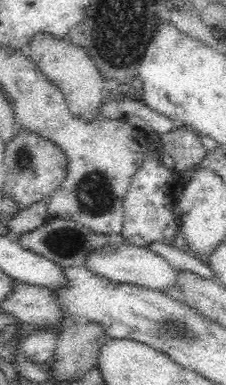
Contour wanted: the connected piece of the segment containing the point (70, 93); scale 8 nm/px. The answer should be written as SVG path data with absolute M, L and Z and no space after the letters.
M38 32L29 43L31 48L30 56L32 61L39 67L39 71L63 93L68 110L73 116L90 121L92 118L99 116L98 107L106 101L101 96L105 78L81 46L73 46L69 42L63 42L63 40L65 38L58 39L53 35Z

